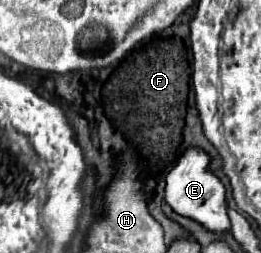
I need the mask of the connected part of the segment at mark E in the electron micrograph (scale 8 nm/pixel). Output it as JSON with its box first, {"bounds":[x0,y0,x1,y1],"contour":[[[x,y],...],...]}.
{"bounds":[164,148,230,232],"contour":[[[182,148],[176,164],[166,174],[166,196],[164,200],[182,216],[198,220],[212,232],[224,232],[230,228],[226,214],[226,188],[214,172],[210,172],[212,158],[202,148]]]}

